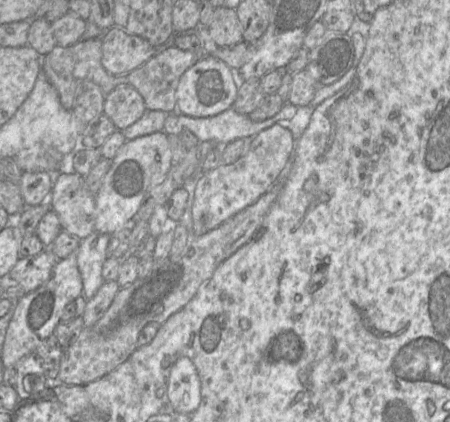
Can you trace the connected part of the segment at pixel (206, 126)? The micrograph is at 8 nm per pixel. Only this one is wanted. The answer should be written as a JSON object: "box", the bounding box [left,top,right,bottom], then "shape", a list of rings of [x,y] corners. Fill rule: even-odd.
{"box":[177,103,297,145],"shape":[[[284,103],[276,115],[260,122],[254,122],[248,115],[238,113],[232,107],[215,116],[191,117],[177,113],[177,118],[200,142],[226,145],[237,139],[255,136],[281,120],[293,118],[296,112],[297,106]]]}

